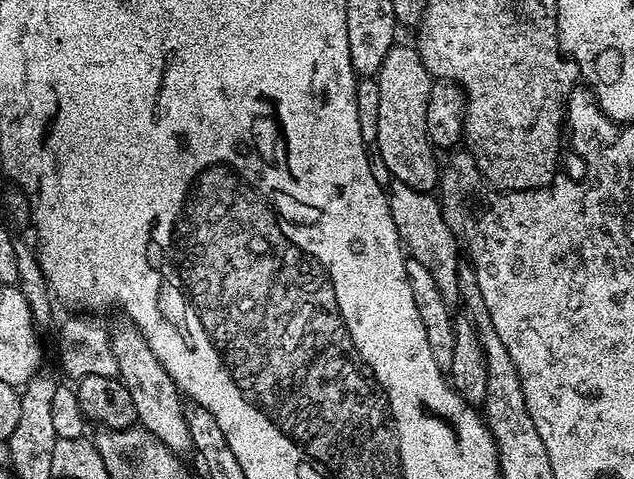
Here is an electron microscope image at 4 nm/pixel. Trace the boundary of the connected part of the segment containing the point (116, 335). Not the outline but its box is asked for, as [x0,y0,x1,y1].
[109,318,192,453]

